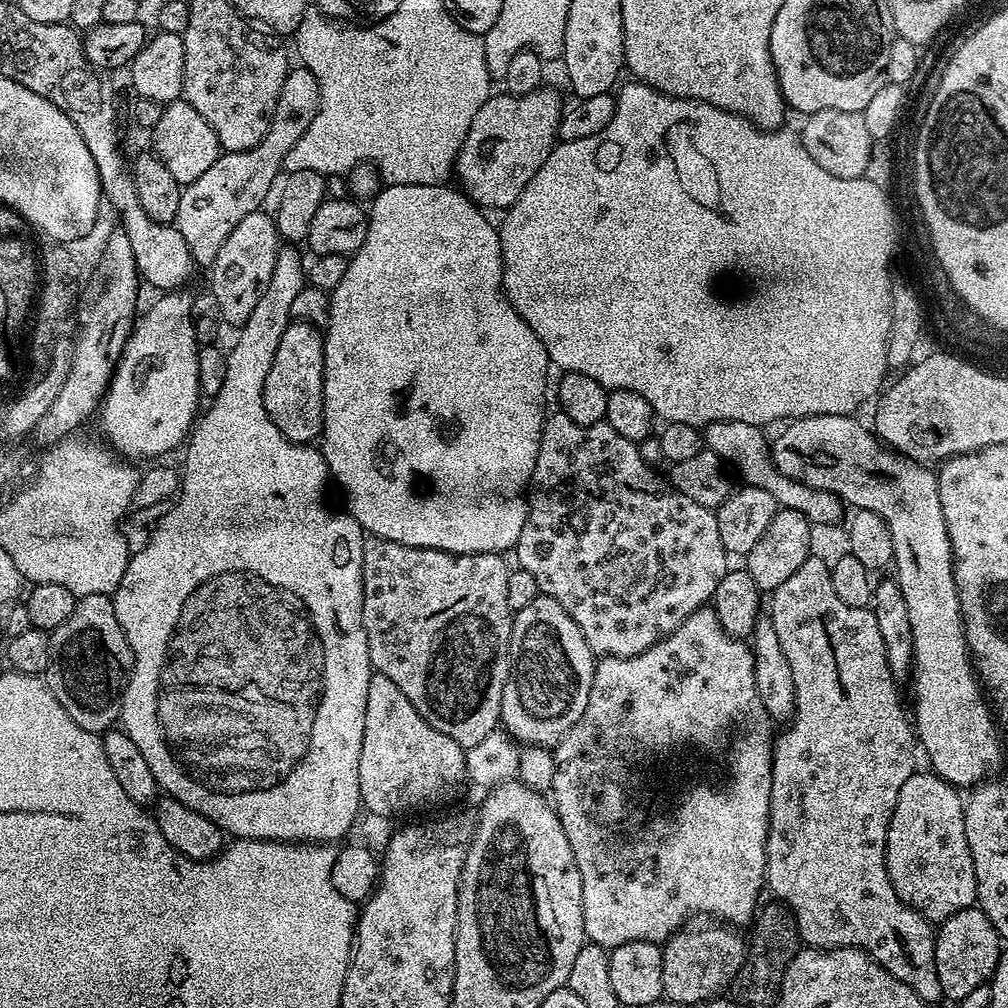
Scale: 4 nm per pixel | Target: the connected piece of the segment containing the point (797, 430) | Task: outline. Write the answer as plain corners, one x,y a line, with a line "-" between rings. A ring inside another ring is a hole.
801,416
799,420
785,423
781,428
784,429
777,434
776,440
774,436
771,441
770,451
772,461
782,470
782,474
811,488
833,492
853,509
874,510
874,514
878,514
878,518
882,518
890,530
890,538
894,542
894,579
902,590
902,598
906,598
906,614
910,614
910,630
914,634
914,667
910,673
911,679
916,679
912,684
912,692
916,695
914,731
923,755
925,752
932,763
929,764
931,771
960,790
971,789
989,779
1000,764
1001,733
993,709
982,691
966,642
964,619
954,582
952,547
946,530
946,518
942,514
942,502
938,498
936,472
931,467
914,463
908,456
893,452
852,416

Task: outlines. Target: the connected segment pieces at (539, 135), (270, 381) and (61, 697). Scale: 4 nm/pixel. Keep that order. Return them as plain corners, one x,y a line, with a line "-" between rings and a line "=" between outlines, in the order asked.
542,86
530,94
503,95
489,96
482,110
474,114
474,122
470,122
470,130
456,155
454,176
460,179
459,187
484,210
507,210
558,143
562,115
558,93
=
301,320
289,323
264,383
264,405
270,422
295,444
312,444
324,430
324,332
=
90,594
77,599
74,614
53,628
50,642
50,662
46,673
48,689
82,730
104,734
120,720
124,688
132,675
134,654
130,642
118,626
111,595

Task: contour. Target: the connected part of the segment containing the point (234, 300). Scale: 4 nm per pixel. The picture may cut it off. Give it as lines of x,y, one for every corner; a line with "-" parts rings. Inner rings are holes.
264,210
246,214
246,218
242,218
234,230
230,230
226,242
222,242
222,250
218,250
218,258
214,258
210,266
215,311
225,325
239,326
250,318
254,305
262,299
262,294
266,294
266,286
270,286
270,274
274,274
274,262
281,246
276,221
269,213
267,216

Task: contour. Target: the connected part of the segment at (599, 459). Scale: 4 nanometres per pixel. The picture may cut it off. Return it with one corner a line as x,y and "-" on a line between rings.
553,412
553,416
551,413
542,426
538,462
534,462
532,478
526,489
528,513
526,526
522,526
522,534
514,549
515,563
534,574
534,582
538,582
541,593
557,600
562,610
566,610
566,614
570,614
570,618
578,622
578,630
582,630
586,646
590,646
593,657
637,656
663,636
669,636
690,614
711,601
718,582
722,582
724,575
729,572
730,556
722,546
722,534
718,534
716,513
706,506
698,506
698,502
686,498
686,494
678,494
678,490
674,490
674,486
665,477
663,480
656,473
657,469
653,465
643,460
637,448
637,441
622,438
622,434
614,430
614,426
606,422
594,426
578,426
570,418
566,418
564,412

